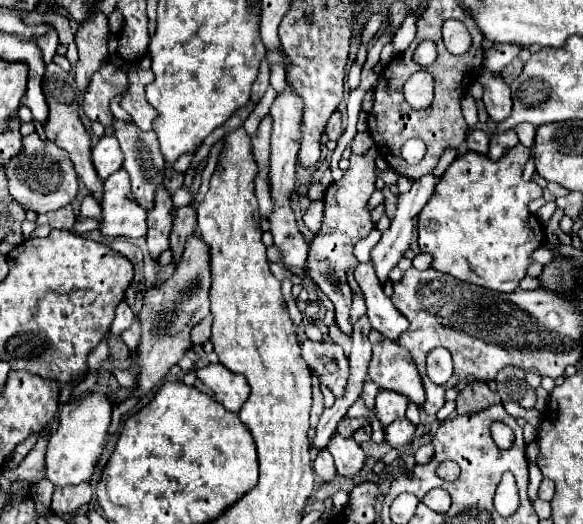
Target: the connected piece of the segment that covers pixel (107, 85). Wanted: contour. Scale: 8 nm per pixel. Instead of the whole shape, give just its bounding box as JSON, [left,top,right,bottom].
[82,64,126,128]

